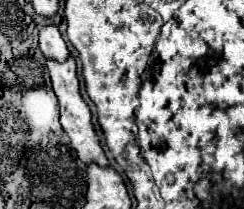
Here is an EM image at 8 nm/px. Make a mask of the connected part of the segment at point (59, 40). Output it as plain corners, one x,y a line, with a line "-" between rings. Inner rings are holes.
48,24
40,30
40,50
46,60
62,62
62,60
68,60
70,56
70,50
54,24

